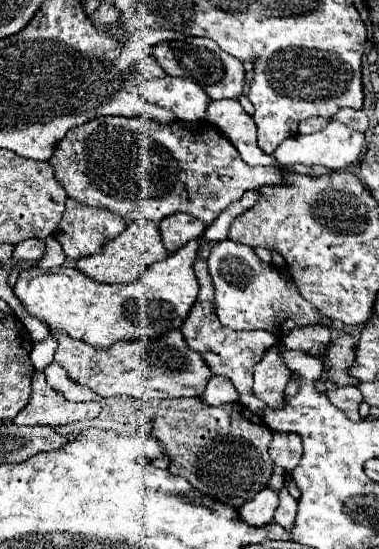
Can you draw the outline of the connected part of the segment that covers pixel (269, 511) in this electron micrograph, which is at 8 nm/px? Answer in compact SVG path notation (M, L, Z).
M265 487L263 491L259 491L259 495L255 495L251 501L247 501L239 509L239 515L247 525L261 527L261 525L273 521L273 513L275 513L277 505L279 505L277 493L269 487Z

